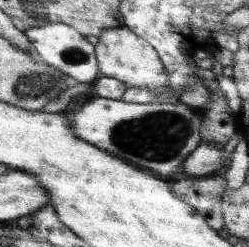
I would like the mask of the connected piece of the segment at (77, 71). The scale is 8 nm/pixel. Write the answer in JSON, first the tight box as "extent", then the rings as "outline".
{"extent":[24,24,99,83],"outline":[[[45,24],[39,28],[27,28],[24,33],[41,62],[66,74],[72,83],[91,83],[97,78],[99,69],[94,46],[87,41],[85,35],[77,32],[75,28],[71,28],[67,24]]]}

